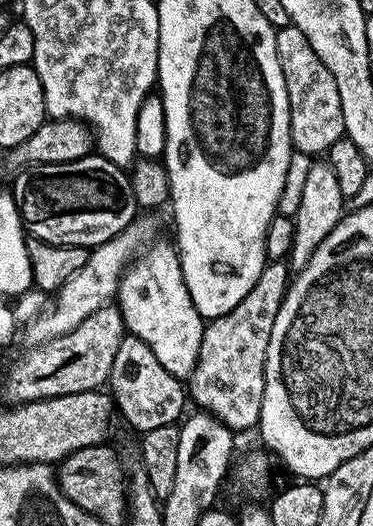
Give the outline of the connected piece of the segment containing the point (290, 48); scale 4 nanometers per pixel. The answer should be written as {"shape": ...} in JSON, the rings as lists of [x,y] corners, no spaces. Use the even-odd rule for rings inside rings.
{"shape":[[[294,24],[276,30],[276,50],[282,63],[282,75],[286,79],[286,91],[290,99],[290,135],[292,148],[297,154],[327,154],[328,148],[344,137],[342,123],[342,102],[338,95],[338,86],[334,84],[334,75],[326,71],[326,63],[318,59],[314,47],[298,31]]]}

